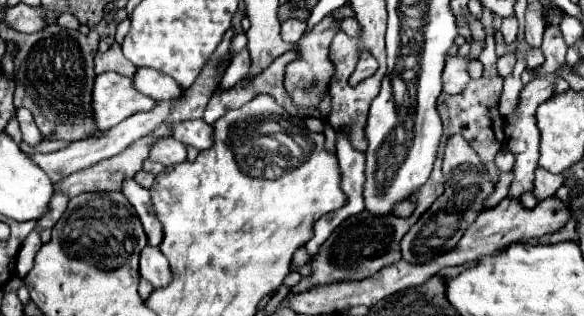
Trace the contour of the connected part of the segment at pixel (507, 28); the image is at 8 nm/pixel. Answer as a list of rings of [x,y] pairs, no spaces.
[[[507,18],[507,20],[503,20],[503,24],[501,24],[501,34],[503,34],[503,42],[505,42],[505,46],[511,46],[513,42],[515,42],[515,38],[517,38],[517,28],[519,28],[519,22],[517,22],[517,18]]]

